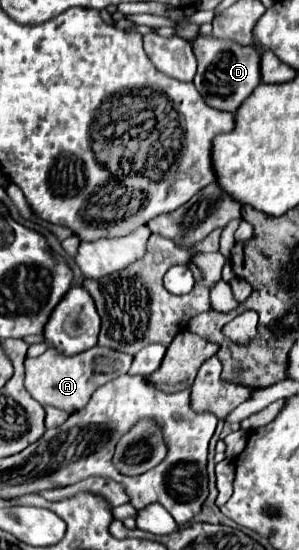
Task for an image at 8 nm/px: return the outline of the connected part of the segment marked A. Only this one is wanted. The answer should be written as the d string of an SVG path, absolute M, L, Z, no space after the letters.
M99 345L77 355L63 355L57 349L49 347L41 357L25 359L25 387L41 405L53 405L65 409L67 413L75 413L89 403L95 389L109 383L117 375L125 375L131 367L131 361L133 355Z

